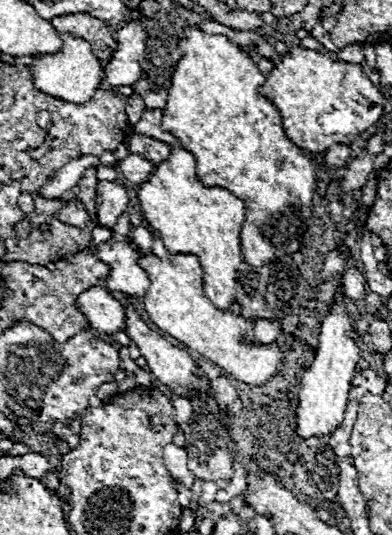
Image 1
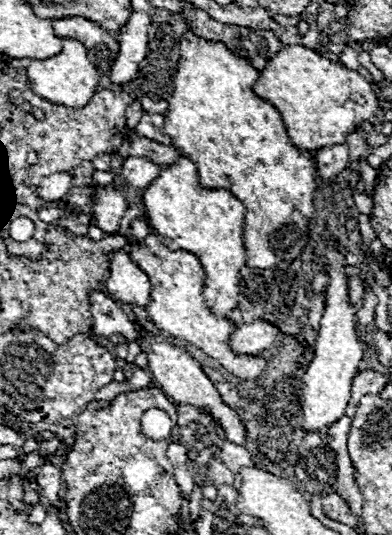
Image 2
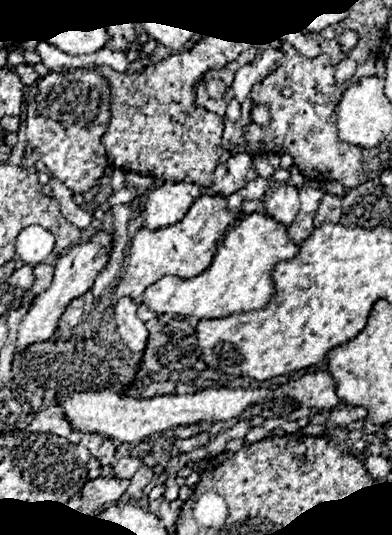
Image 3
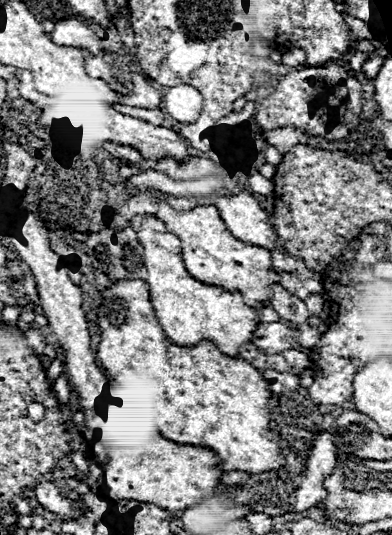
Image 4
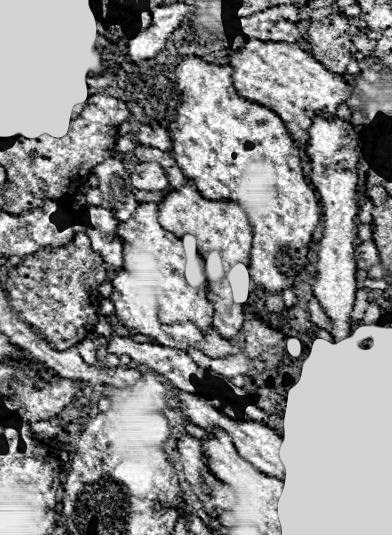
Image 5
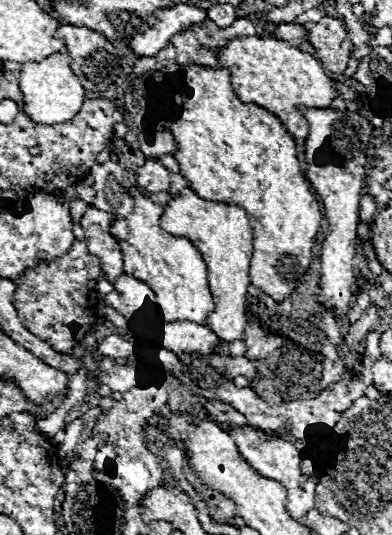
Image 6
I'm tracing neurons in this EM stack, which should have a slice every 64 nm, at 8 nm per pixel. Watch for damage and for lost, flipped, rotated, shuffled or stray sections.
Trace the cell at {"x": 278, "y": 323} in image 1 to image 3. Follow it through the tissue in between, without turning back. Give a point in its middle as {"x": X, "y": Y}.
{"x": 132, "y": 332}

